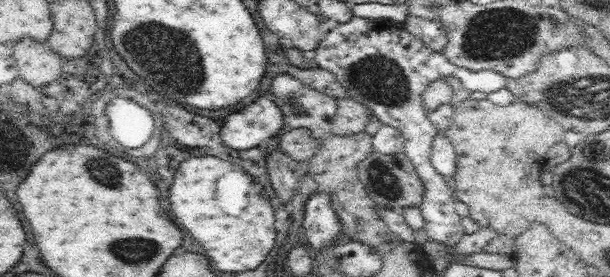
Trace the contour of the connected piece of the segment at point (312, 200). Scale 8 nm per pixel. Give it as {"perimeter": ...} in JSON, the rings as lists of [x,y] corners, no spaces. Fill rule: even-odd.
{"perimeter":[[[315,190],[306,197],[303,213],[302,225],[305,228],[306,242],[321,251],[335,247],[340,227],[329,195]]]}

